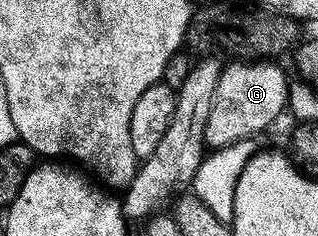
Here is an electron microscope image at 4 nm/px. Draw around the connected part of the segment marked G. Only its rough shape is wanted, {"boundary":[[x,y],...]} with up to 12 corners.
{"boundary":[[232,61],[204,142],[259,136],[288,106],[279,62]]}

